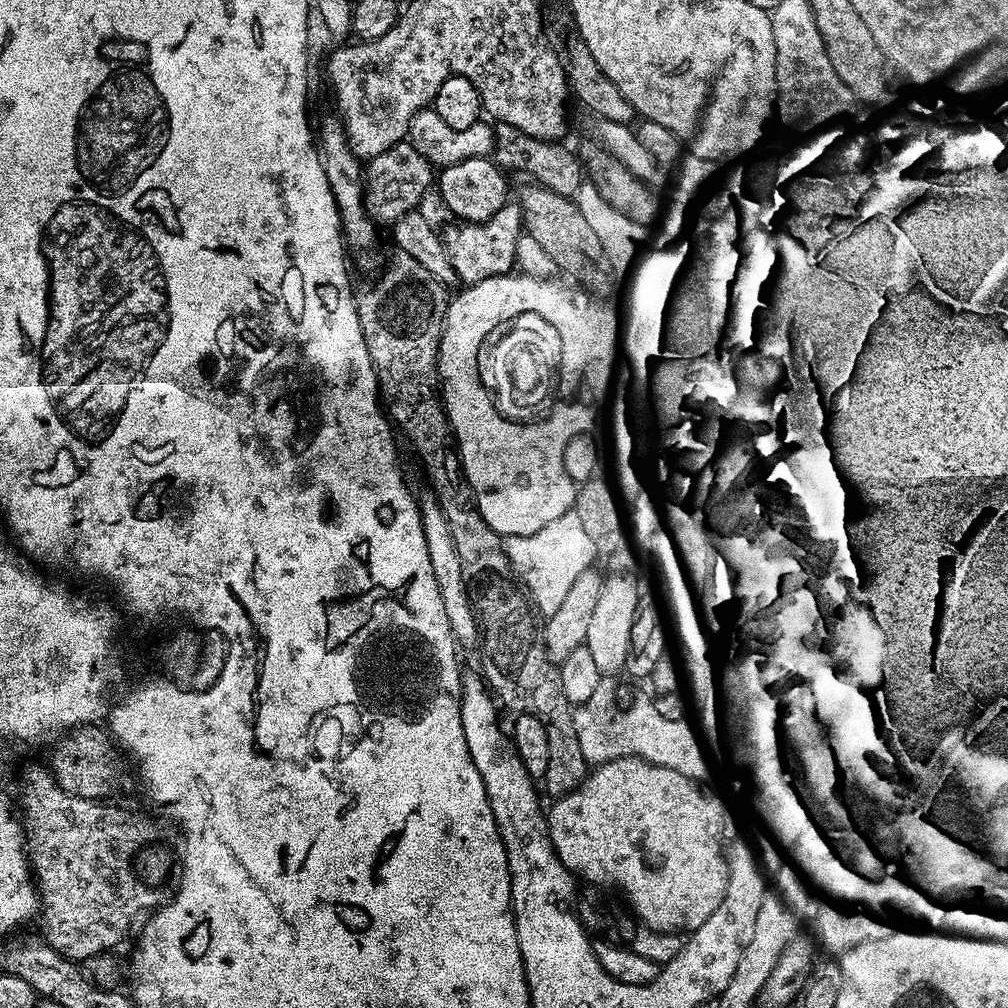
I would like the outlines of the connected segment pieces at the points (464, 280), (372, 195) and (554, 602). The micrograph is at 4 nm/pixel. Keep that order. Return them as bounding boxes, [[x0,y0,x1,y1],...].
[[446,202,522,286],[364,142,434,226],[503,518,592,618]]

